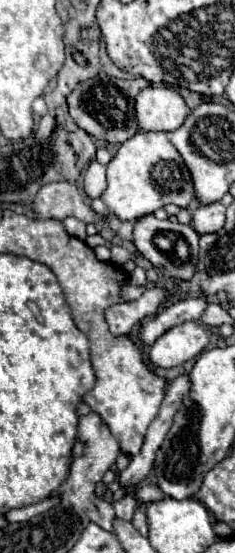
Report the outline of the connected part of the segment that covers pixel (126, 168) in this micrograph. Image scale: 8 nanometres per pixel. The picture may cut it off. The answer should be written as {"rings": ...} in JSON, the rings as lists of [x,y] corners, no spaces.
{"rings":[[[138,133],[134,139],[128,139],[120,145],[106,169],[108,185],[100,199],[106,203],[110,215],[120,221],[136,221],[168,203],[188,207],[194,199],[190,173],[166,133]]]}

